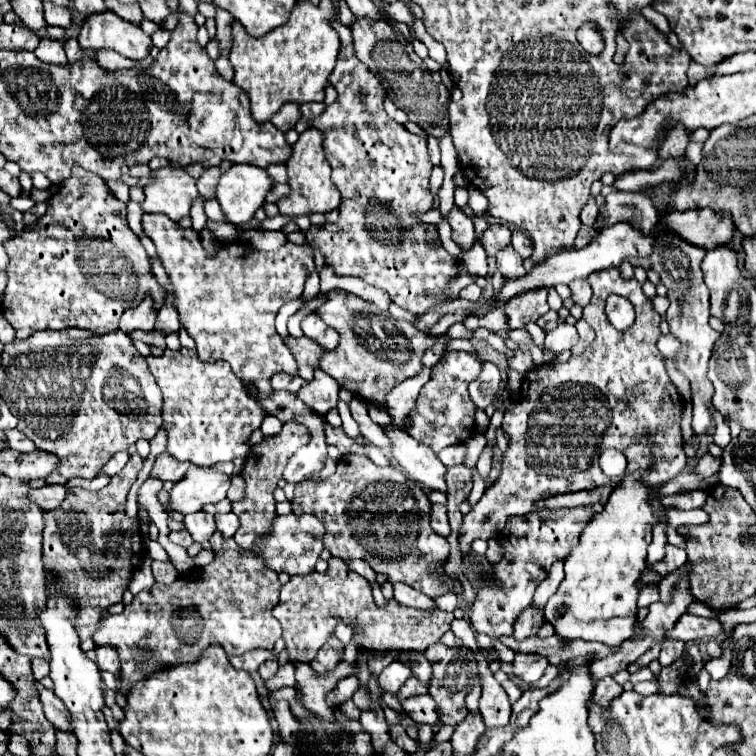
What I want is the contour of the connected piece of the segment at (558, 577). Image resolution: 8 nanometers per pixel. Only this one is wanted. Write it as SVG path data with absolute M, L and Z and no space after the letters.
M562 559L552 565L546 579L538 585L532 604L535 607L544 607L549 598L556 593L564 577L564 559Z

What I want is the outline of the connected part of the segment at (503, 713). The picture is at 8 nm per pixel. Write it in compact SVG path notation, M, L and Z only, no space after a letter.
M476 652L476 660L480 664L480 680L482 680L482 696L480 696L480 714L488 728L506 726L512 716L510 700L504 688L494 680L492 672L488 670L488 660Z

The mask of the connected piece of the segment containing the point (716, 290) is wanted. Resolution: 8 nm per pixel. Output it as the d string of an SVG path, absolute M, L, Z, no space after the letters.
M716 248L706 252L706 258L702 260L704 280L710 288L710 312L716 318L722 318L724 302L734 284L742 278L738 266L736 266L736 254L730 248Z

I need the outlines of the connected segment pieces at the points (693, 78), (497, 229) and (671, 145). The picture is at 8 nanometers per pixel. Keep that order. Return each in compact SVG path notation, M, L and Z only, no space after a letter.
M692 62L690 64L690 70L688 70L688 80L690 80L690 84L694 84L694 82L698 82L698 80L702 80L702 78L706 78L708 74L712 72L712 68L702 68L700 64L696 64L696 62Z
M500 224L488 226L488 230L478 238L478 242L482 244L482 248L488 256L494 256L500 248L510 244L510 228L504 224L502 226Z
M678 124L664 140L662 148L660 148L660 158L666 160L666 158L684 158L684 150L688 146L688 132L684 130L682 124Z

